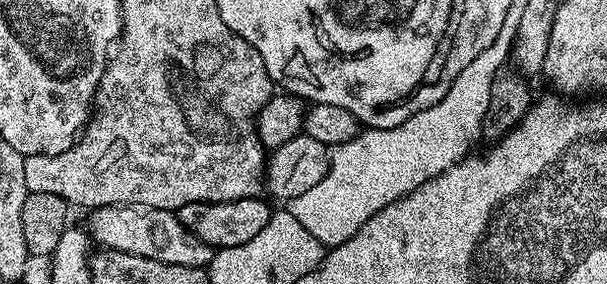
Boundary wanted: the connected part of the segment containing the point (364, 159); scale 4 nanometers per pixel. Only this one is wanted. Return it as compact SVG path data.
M489 57L471 61L435 105L391 129L365 129L346 144L334 146L323 181L288 200L287 209L295 221L326 249L338 247L372 215L466 158L474 150L473 142L481 139L483 113L491 102L491 81L498 69Z

